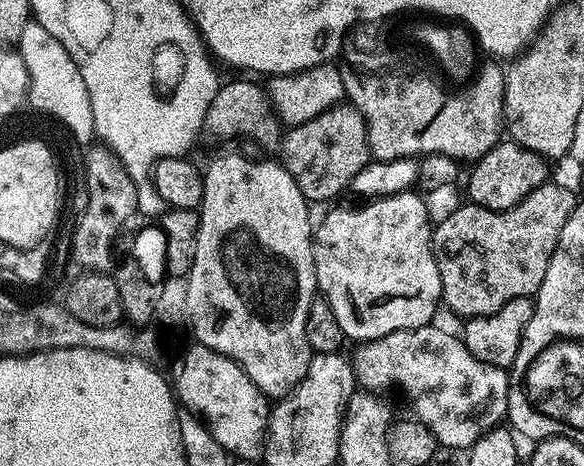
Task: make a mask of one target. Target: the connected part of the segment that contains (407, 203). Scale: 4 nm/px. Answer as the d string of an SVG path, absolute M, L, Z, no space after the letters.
M410 190L400 192L394 196L383 196L370 199L362 208L337 208L334 212L329 212L322 218L321 224L316 225L313 234L313 261L315 262L315 274L317 275L317 287L320 295L335 310L335 319L343 330L346 338L353 342L364 342L383 338L387 334L395 334L399 330L411 330L412 328L424 328L434 323L433 315L437 312L437 304L442 303L441 279L439 278L439 266L437 257L433 254L433 233L431 231L431 221L429 218L429 206L424 199L416 196L416 191Z

